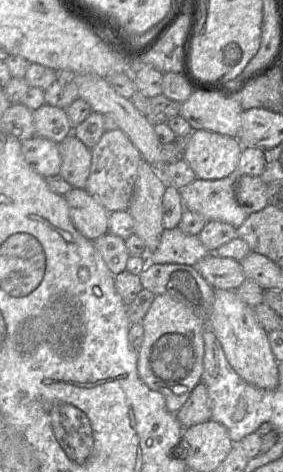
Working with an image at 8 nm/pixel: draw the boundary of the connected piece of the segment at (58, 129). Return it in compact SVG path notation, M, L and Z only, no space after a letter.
M44 104L33 111L33 118L35 135L55 143L72 133L72 124L65 109Z

